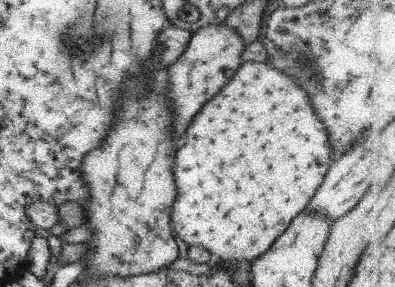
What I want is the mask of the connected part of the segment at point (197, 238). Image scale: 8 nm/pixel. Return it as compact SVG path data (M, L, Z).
M242 62L237 71L230 77L230 80L227 80L225 86L202 105L198 114L192 118L190 126L186 128L186 144L176 152L176 160L174 160L174 180L176 180L178 196L174 200L169 225L172 226L172 233L182 247L202 247L212 257L221 261L250 263L270 248L274 240L286 230L287 224L294 218L294 215L306 208L307 202L320 186L331 163L331 150L325 126L318 122L318 118L314 116L314 112L308 104L309 100L306 100L304 91L297 84L294 84L293 79L289 76L266 63Z

